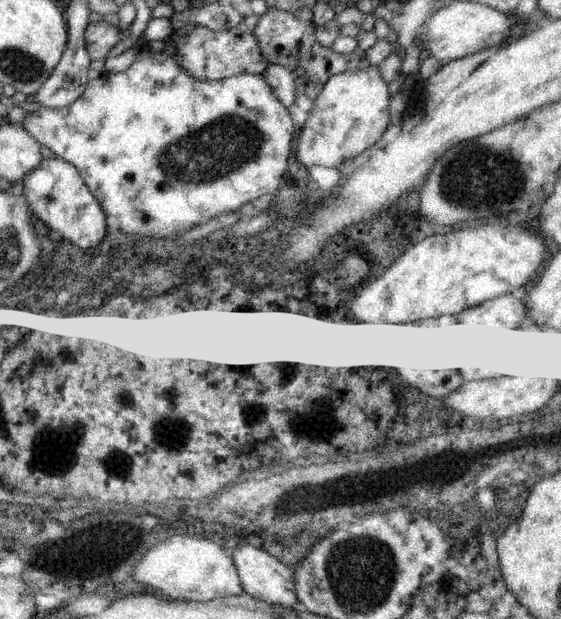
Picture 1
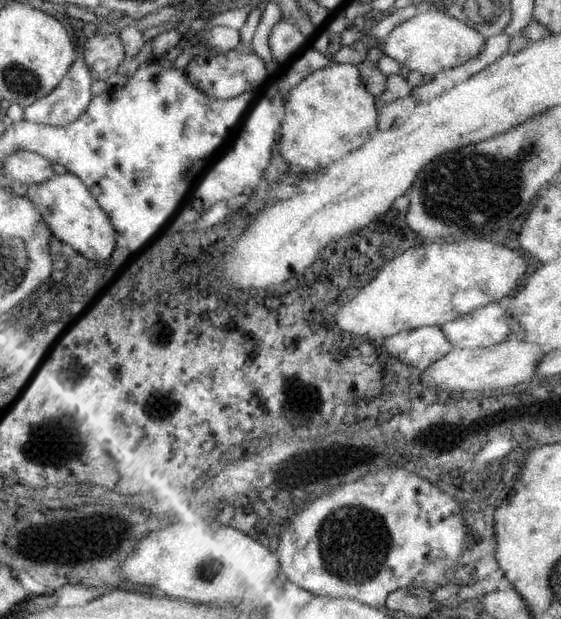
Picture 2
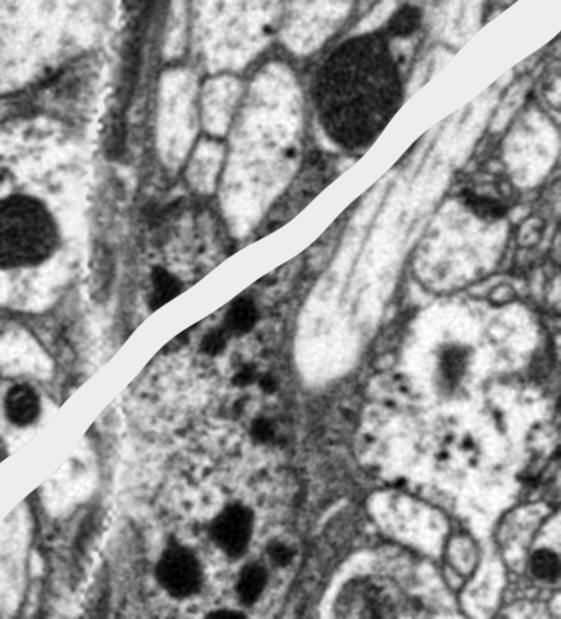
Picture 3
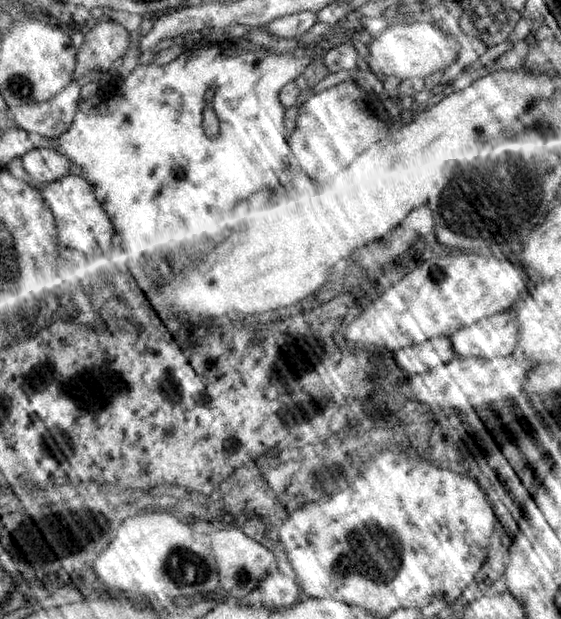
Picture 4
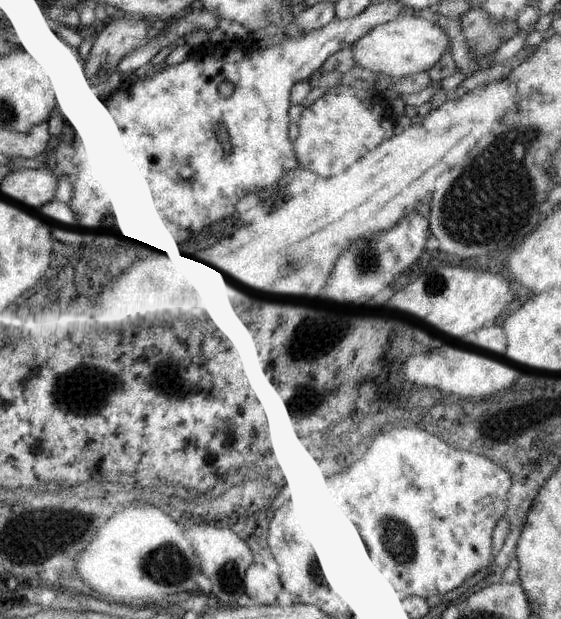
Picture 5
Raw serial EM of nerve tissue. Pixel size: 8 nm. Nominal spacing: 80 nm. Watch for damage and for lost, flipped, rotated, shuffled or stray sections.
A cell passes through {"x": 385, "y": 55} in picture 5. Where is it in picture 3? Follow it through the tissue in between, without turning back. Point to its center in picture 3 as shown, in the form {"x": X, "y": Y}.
{"x": 531, "y": 148}

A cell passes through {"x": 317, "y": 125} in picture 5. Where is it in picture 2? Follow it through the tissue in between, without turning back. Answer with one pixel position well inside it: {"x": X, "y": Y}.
{"x": 332, "y": 112}

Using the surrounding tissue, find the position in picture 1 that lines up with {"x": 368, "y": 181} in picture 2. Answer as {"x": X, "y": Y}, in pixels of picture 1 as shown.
{"x": 385, "y": 175}

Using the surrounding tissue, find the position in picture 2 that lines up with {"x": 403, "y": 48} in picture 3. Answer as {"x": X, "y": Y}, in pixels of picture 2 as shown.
{"x": 508, "y": 136}

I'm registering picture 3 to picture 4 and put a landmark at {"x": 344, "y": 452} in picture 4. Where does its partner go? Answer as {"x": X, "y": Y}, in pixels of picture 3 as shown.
{"x": 116, "y": 260}

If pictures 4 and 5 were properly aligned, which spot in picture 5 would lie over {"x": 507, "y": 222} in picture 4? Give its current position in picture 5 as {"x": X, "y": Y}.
{"x": 505, "y": 229}

